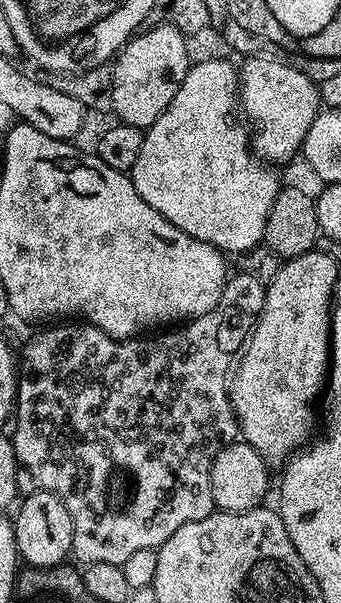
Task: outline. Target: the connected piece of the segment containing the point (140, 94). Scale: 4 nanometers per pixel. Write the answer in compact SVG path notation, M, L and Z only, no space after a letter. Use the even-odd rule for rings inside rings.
M161 24L153 29L145 28L129 37L123 49L116 54L112 65L111 112L120 116L117 118L123 124L145 131L155 123L158 115L166 111L166 107L170 107L170 99L178 95L178 87L182 87L190 64L185 34L173 24Z

